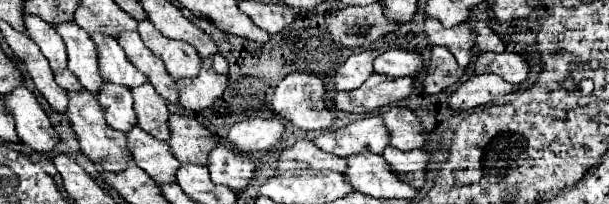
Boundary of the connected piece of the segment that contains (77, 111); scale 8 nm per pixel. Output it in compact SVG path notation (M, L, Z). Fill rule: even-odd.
M90 91L70 93L70 105L68 105L66 117L70 119L74 131L76 131L78 139L80 139L82 153L88 155L90 161L102 163L102 167L106 171L112 171L112 173L122 173L132 163L130 149L126 149L126 135L120 133L120 131L114 131L114 129L110 129L106 125L104 115L102 115L102 109L100 109L98 101L92 97Z

